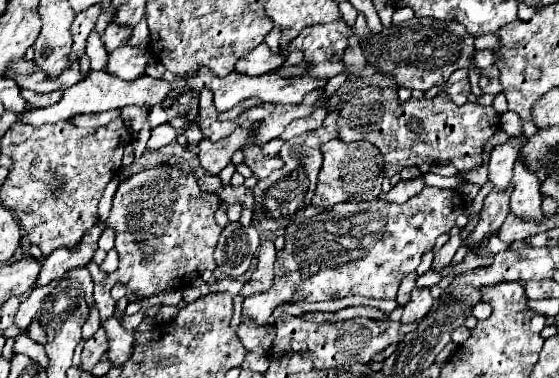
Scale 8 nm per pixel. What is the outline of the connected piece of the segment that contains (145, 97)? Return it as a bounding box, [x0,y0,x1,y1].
[19,70,179,126]

